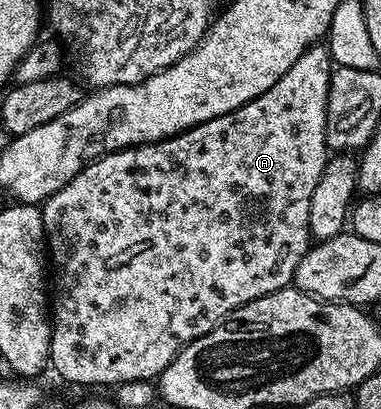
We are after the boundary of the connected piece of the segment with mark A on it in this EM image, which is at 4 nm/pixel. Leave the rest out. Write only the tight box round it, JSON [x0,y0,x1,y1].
[41,46,331,387]

